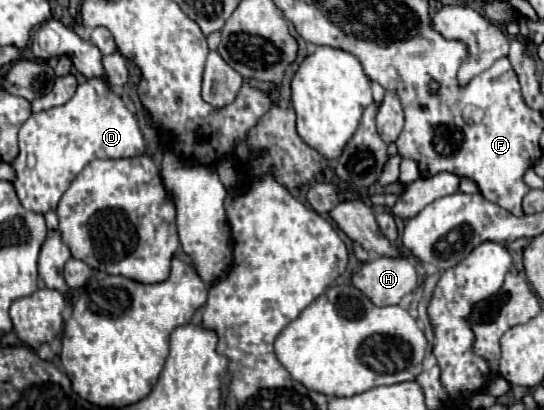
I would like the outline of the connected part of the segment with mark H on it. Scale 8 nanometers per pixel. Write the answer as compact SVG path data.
M379 256L365 262L361 270L353 274L351 282L377 306L389 306L399 304L399 300L417 286L417 272L405 256Z

